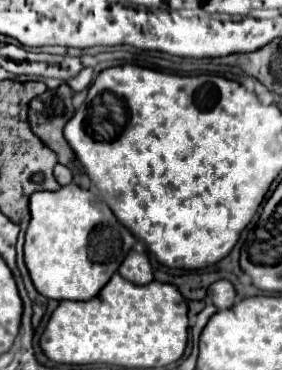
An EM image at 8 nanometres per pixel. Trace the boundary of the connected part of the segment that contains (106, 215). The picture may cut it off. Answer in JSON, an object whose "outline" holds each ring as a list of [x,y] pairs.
{"outline":[[[76,183],[64,185],[60,191],[38,191],[30,197],[30,225],[26,231],[24,259],[38,293],[50,299],[74,299],[84,301],[100,293],[100,289],[118,271],[124,257],[136,243],[136,237],[114,217],[110,207],[88,189],[80,189]]]}

